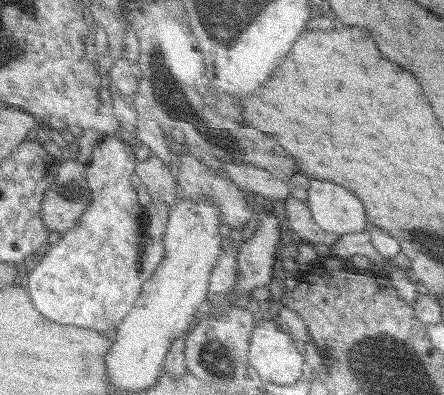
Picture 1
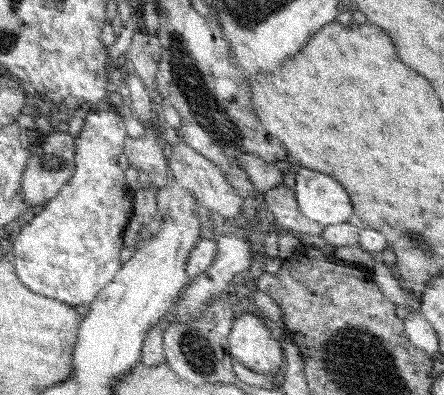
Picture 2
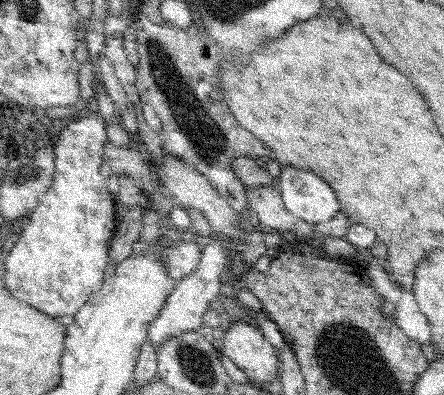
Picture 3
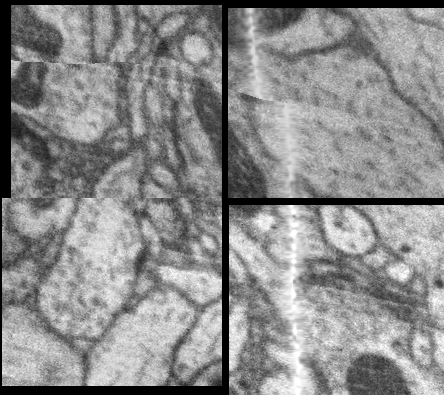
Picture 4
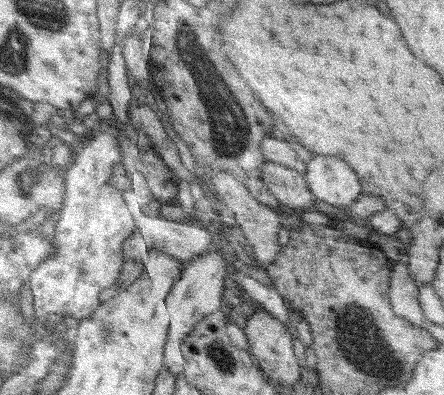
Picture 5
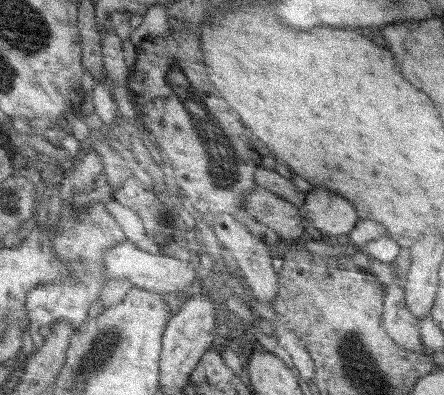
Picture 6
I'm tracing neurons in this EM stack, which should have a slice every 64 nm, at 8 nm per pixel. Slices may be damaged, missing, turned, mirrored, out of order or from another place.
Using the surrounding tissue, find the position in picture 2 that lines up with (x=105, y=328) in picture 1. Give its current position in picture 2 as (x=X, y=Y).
(x=85, y=301)

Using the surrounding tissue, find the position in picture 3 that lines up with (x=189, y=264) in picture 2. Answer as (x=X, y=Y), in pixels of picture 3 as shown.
(x=178, y=268)

